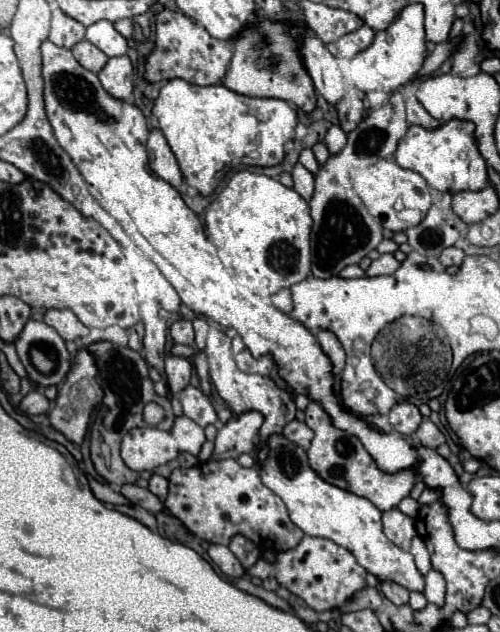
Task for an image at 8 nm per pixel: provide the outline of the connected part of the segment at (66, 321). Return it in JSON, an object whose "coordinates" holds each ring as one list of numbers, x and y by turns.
{"coordinates":[[69,308,47,310,43,322,53,326,63,340,81,340,81,338,85,338,89,334,89,328,83,326]]}

